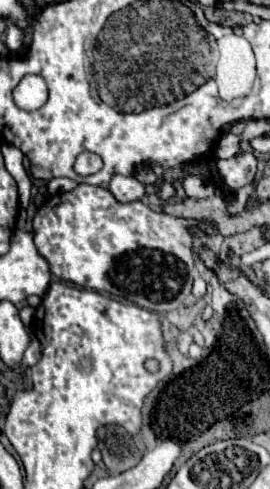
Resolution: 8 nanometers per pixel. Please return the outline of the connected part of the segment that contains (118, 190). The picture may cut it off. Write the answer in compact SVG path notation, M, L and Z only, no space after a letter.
M114 175L110 181L110 191L112 195L120 201L120 203L128 203L128 201L136 201L142 199L146 193L146 187L142 181L138 181L136 177L124 177L124 175Z

